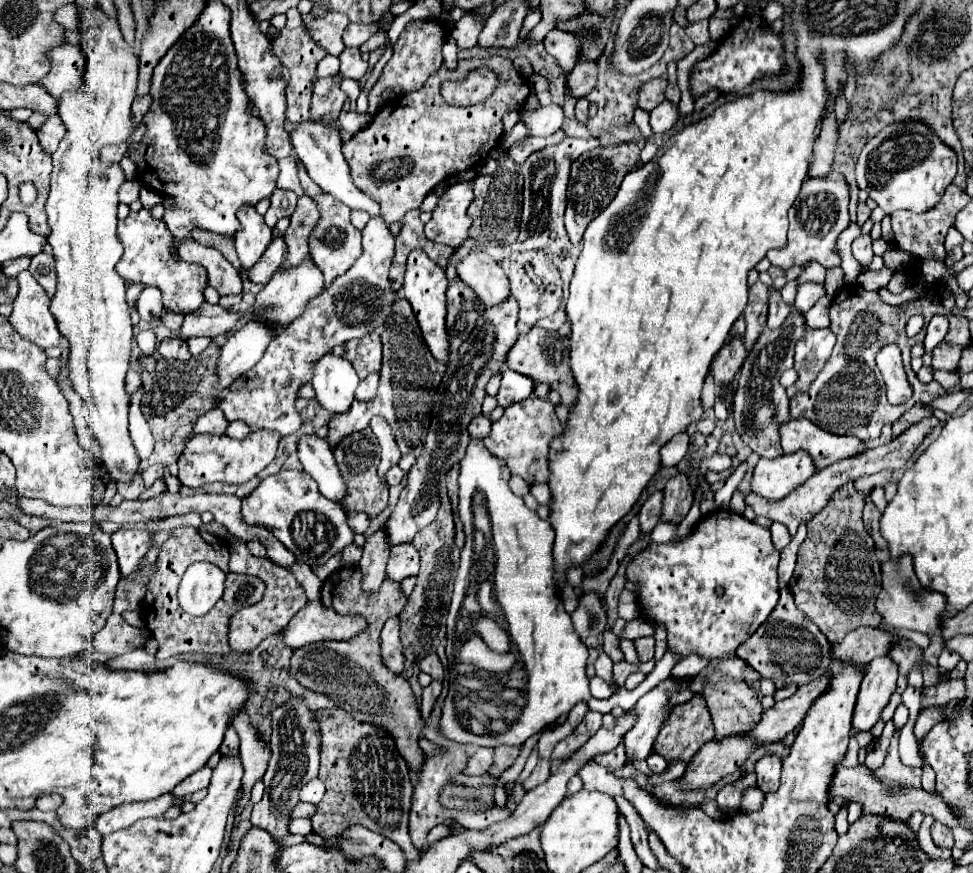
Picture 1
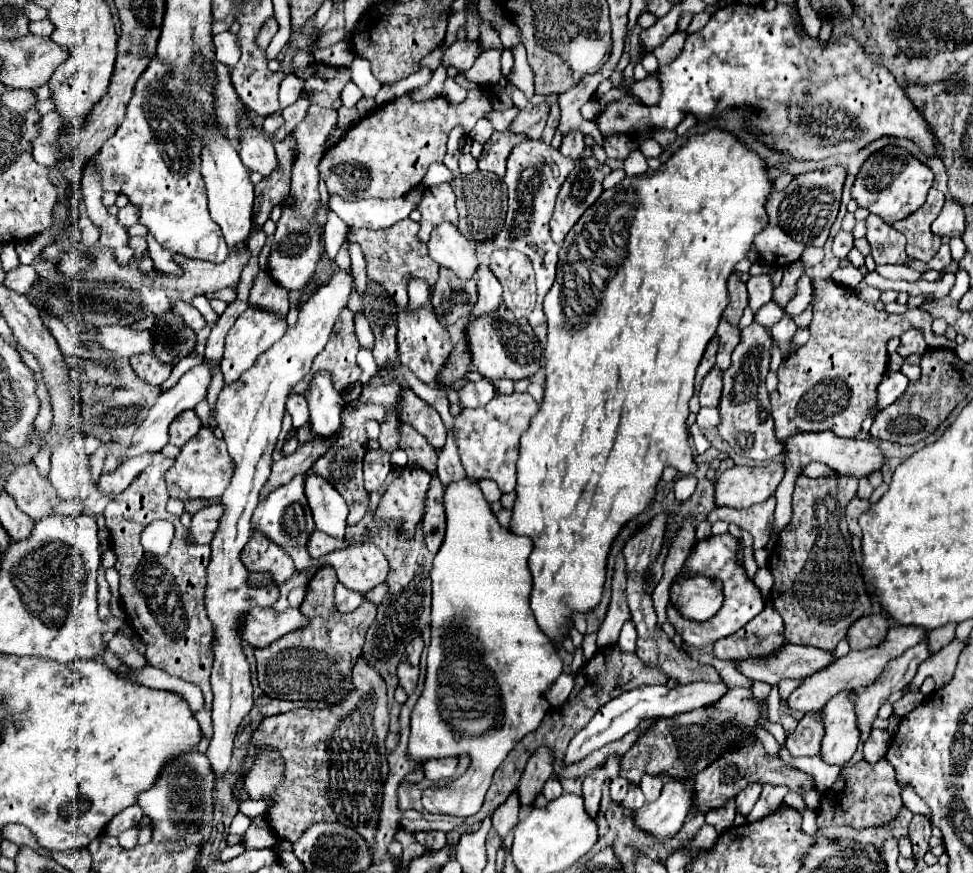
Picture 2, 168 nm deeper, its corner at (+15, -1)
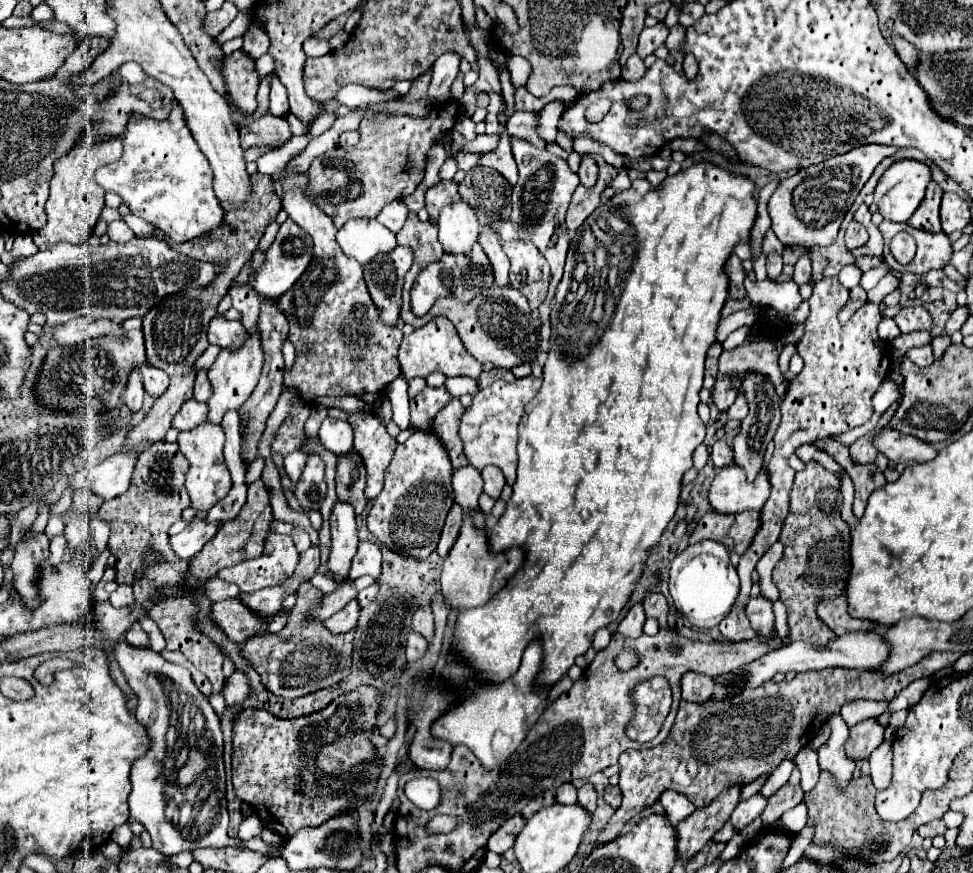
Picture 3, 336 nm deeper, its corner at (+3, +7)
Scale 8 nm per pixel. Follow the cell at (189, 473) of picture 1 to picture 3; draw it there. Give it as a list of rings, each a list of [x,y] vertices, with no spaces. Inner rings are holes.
[[[201,423],[197,425],[197,429],[181,431],[177,437],[177,445],[189,461],[189,473],[185,485],[191,497],[191,507],[195,511],[209,511],[231,489],[231,475],[223,459],[223,443],[225,443],[225,433],[221,425],[213,425],[213,423]]]

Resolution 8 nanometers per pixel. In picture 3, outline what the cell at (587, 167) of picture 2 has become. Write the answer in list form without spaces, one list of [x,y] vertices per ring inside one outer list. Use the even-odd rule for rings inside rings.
[[[593,157],[593,159],[597,165],[605,165],[607,175],[601,175],[601,179],[597,181],[597,185],[593,189],[587,189],[583,185],[577,187],[567,210],[567,229],[569,231],[575,231],[577,227],[583,225],[583,221],[599,207],[599,199],[601,199],[603,189],[611,183],[611,179],[617,177],[617,171],[607,161],[601,161],[601,157]]]

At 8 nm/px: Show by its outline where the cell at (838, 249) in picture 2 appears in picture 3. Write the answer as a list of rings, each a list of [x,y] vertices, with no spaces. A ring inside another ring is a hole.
[[[851,221],[851,223],[849,223],[849,227],[847,227],[847,233],[845,233],[845,245],[847,245],[849,249],[855,249],[855,247],[865,245],[865,243],[867,243],[867,239],[869,239],[867,229],[865,229],[861,223]]]

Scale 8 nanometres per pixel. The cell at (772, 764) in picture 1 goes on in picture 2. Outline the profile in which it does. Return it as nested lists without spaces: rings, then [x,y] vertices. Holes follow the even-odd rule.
[[[749,783],[749,785],[737,795],[737,811],[743,813],[743,815],[749,815],[749,811],[753,809],[755,801],[757,801],[759,795],[761,795],[761,789],[763,789],[761,783]]]

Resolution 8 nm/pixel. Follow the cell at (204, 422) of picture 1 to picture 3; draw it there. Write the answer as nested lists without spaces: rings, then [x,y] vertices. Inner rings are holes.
[[[189,399],[181,405],[177,415],[173,417],[173,427],[177,431],[185,431],[185,429],[193,429],[193,427],[205,423],[205,419],[207,419],[207,405],[199,403],[195,399]]]

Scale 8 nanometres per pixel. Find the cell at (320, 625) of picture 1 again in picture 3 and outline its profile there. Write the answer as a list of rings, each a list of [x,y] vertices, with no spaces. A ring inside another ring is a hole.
[[[239,599],[211,603],[209,617],[233,643],[243,643],[265,629],[265,619],[257,617]]]

